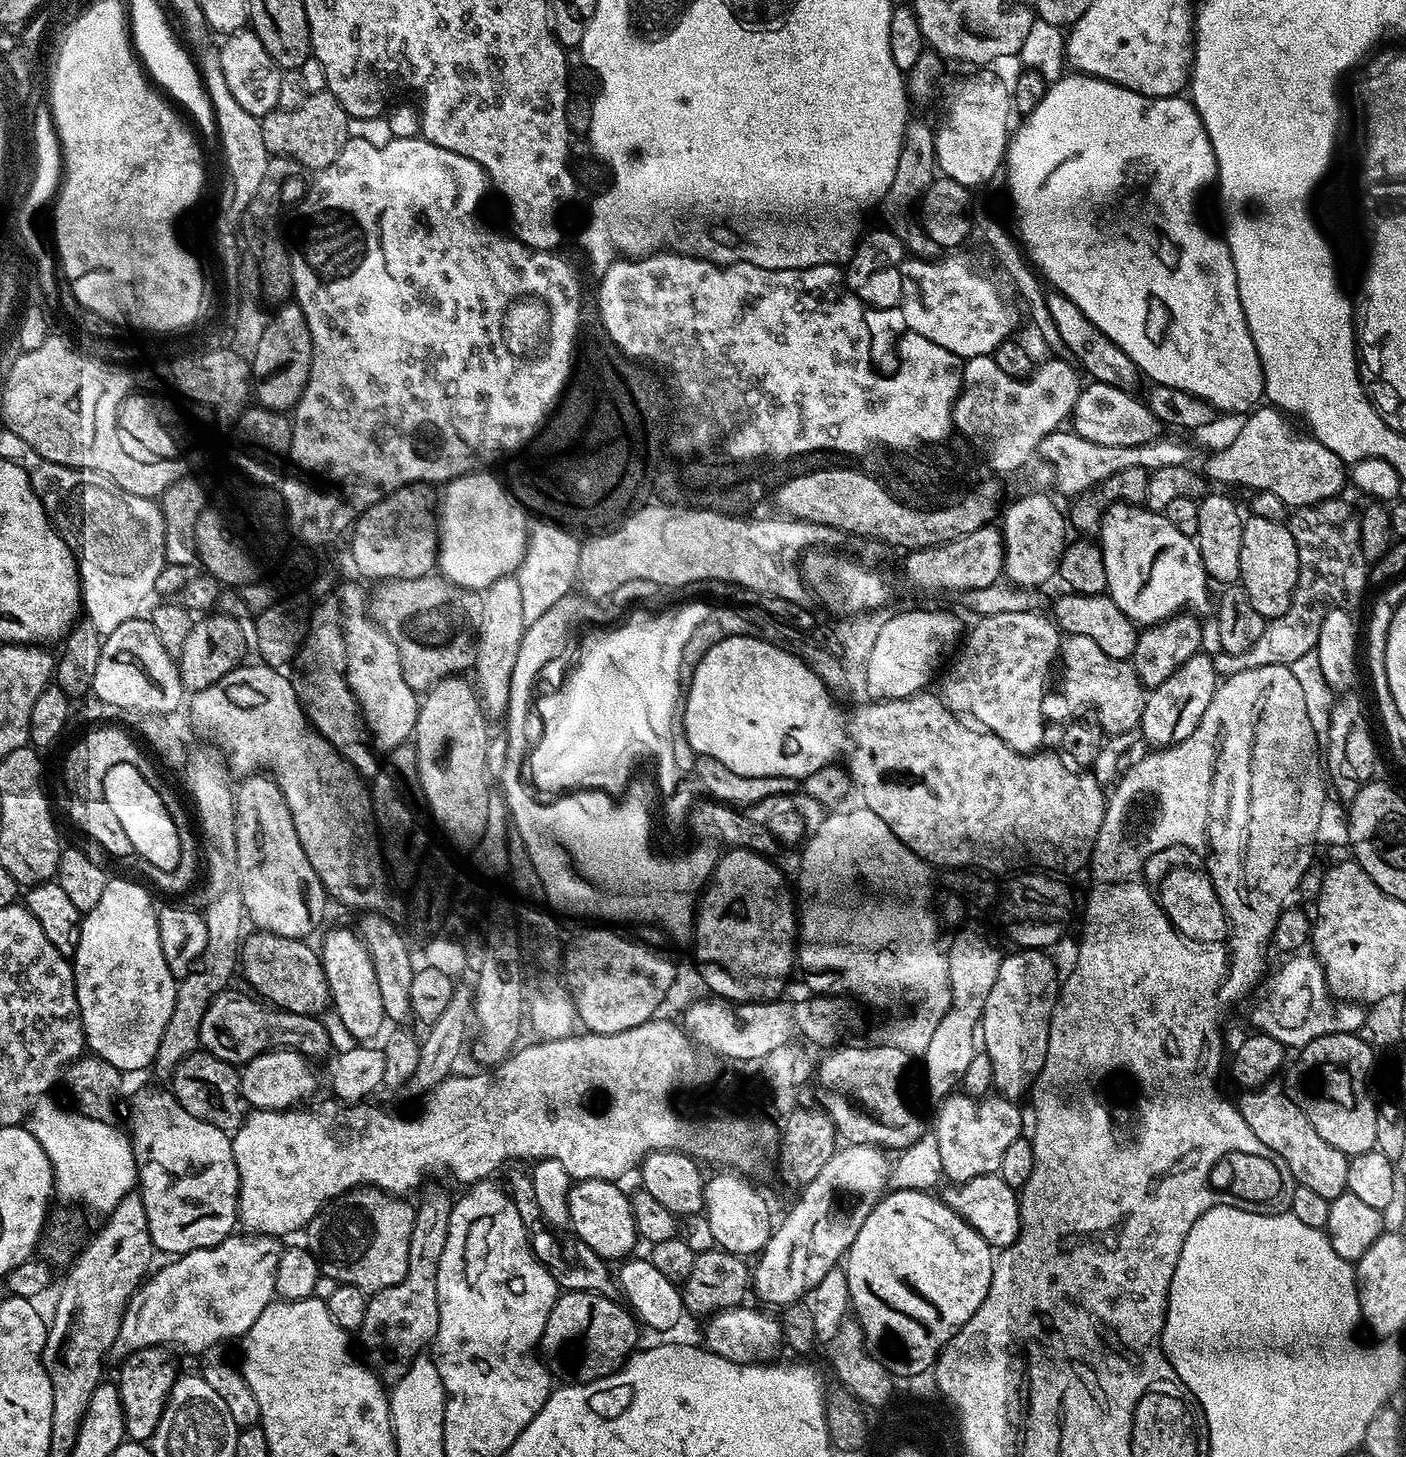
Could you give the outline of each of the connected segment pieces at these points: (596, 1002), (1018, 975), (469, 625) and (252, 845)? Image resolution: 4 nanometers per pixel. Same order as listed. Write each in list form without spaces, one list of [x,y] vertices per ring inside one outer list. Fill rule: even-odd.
[[[600,926],[584,932],[569,948],[562,952],[563,983],[571,992],[576,1004],[579,1023],[585,1024],[589,1033],[597,1036],[622,1034],[622,1030],[630,1030],[634,1026],[642,1026],[647,1020],[653,1019],[660,1008],[660,1003],[672,992],[676,984],[676,968],[668,956],[663,956],[656,948],[651,948],[644,940],[635,940],[624,932],[615,932],[615,927]]]
[[[1016,950],[1013,956],[1005,955],[998,969],[998,978],[994,981],[994,986],[990,989],[989,997],[986,1000],[984,1013],[979,1023],[979,1035],[982,1037],[982,1052],[988,1055],[988,1064],[992,1067],[992,1080],[996,1083],[995,1091],[1001,1096],[1009,1098],[1020,1098],[1020,1096],[1029,1091],[1032,1085],[1036,1083],[1038,1074],[1042,1070],[1042,1066],[1046,1062],[1046,1046],[1050,1038],[1050,1022],[1052,1021],[1052,1010],[1056,1007],[1058,999],[1058,980],[1056,984],[1056,968],[1052,965],[1052,960],[1048,957],[1049,953],[1044,950]]]
[[[429,574],[405,580],[385,580],[370,592],[370,612],[376,625],[389,636],[400,655],[402,674],[418,694],[448,676],[467,673],[476,662],[480,635],[482,596],[463,588],[442,574]]]
[[[248,774],[243,777],[244,780],[235,789],[235,807],[236,807],[236,836],[237,836],[237,858],[238,858],[238,875],[241,879],[241,894],[244,910],[249,921],[256,923],[255,927],[262,932],[269,932],[272,935],[281,935],[282,938],[304,940],[308,938],[312,931],[315,930],[316,924],[324,920],[324,907],[330,904],[330,897],[324,890],[324,883],[318,878],[314,866],[310,866],[310,858],[306,858],[306,850],[302,850],[302,842],[298,842],[298,830],[294,830],[294,818],[286,798],[282,794],[280,787],[268,774]]]

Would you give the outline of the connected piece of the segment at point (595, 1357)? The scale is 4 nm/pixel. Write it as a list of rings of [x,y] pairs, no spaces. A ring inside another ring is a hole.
[[[564,1290],[557,1295],[554,1306],[550,1310],[550,1318],[546,1318],[544,1333],[540,1339],[539,1351],[550,1361],[551,1367],[556,1367],[555,1375],[561,1376],[561,1381],[570,1384],[589,1384],[598,1378],[608,1376],[618,1371],[629,1356],[637,1351],[636,1343],[640,1340],[638,1320],[623,1303],[615,1304],[617,1301],[610,1296],[599,1296],[593,1292],[573,1292]]]

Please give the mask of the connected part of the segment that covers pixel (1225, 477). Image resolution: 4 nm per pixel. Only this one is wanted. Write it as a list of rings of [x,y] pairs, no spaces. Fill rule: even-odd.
[[[1260,406],[1247,413],[1248,421],[1229,442],[1228,448],[1214,453],[1205,462],[1203,475],[1216,486],[1241,484],[1244,488],[1252,488],[1253,493],[1278,494],[1278,498],[1282,498],[1292,510],[1337,499],[1343,493],[1340,491],[1344,484],[1346,488],[1344,461],[1311,435],[1296,436],[1295,430],[1284,419],[1285,413],[1275,406]]]

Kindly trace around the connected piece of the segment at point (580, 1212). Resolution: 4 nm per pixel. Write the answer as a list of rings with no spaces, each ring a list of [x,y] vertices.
[[[582,1180],[573,1183],[569,1190],[571,1231],[576,1231],[583,1247],[597,1252],[605,1262],[620,1262],[631,1257],[638,1245],[632,1201],[629,1193],[624,1193],[620,1186],[610,1180]]]

